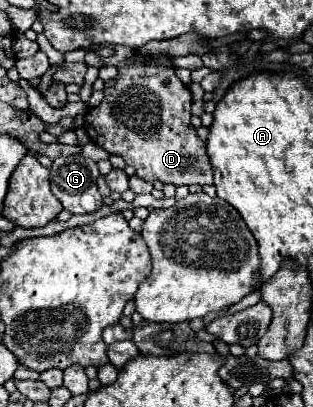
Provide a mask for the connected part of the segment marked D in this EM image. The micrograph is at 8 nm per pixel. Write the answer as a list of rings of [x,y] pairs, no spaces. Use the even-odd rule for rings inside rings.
[[[158,59],[152,65],[124,65],[120,77],[116,79],[116,87],[104,89],[104,99],[98,107],[90,109],[84,115],[84,129],[88,137],[106,149],[112,155],[120,155],[126,165],[136,169],[136,175],[148,183],[162,181],[172,185],[212,185],[212,167],[206,155],[206,143],[198,137],[196,129],[190,125],[190,107],[192,95],[190,89],[176,77],[174,67],[168,65],[166,59]]]

